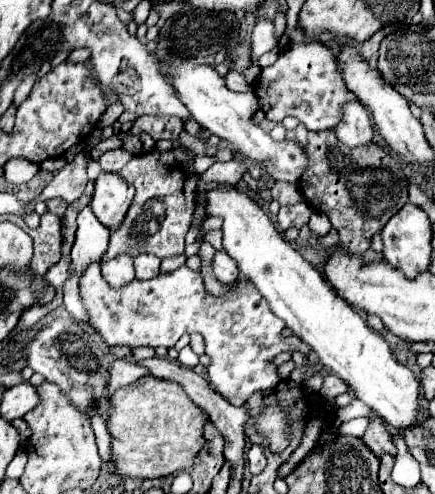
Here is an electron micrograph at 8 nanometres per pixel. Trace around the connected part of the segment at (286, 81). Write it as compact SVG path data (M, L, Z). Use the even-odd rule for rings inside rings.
M293 42L275 64L261 68L255 96L267 120L281 122L285 116L295 116L313 132L335 128L341 118L341 106L357 100L343 84L333 52L319 42Z

